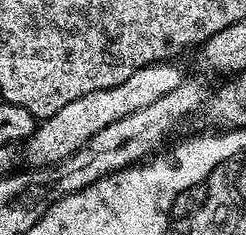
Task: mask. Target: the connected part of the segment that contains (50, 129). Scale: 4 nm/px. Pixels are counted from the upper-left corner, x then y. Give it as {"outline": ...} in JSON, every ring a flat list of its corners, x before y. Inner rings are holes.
{"outline":[[172,60,156,61,153,65,135,71,135,75,123,79,123,83,115,83,115,87,91,91,91,95,79,95,79,99,67,103,67,107,44,118,34,128,33,134,23,145,24,160,26,157,28,164,33,167,59,163,67,159,67,155,79,151,79,147,83,147,83,143,87,143,91,135,96,135,103,131,103,127,115,123,115,119,123,119,123,115,131,115,131,111,139,111,139,107,147,107,147,103,155,103,155,99,175,91,175,87,179,87,183,80,183,73,179,66,173,64,177,63]]}

